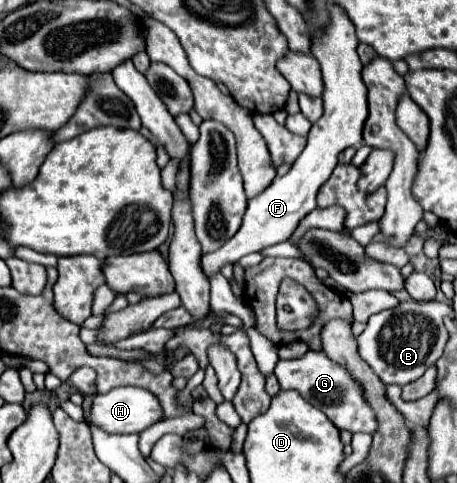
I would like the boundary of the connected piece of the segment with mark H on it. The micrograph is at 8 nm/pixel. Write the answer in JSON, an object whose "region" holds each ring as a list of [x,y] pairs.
{"region":[[[117,387],[105,395],[95,395],[93,407],[89,411],[89,423],[109,433],[141,433],[159,419],[161,419],[161,405],[157,397],[141,387]]]}

